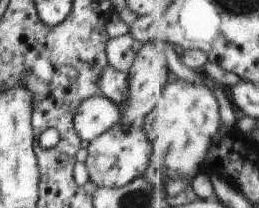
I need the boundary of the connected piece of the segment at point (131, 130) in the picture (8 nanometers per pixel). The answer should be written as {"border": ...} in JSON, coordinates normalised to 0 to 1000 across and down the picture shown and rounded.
{"border":[[[463,582],[340,683],[324,774],[344,870],[382,899],[459,904],[541,851],[587,760],[587,721],[537,601],[479,601]]]}

